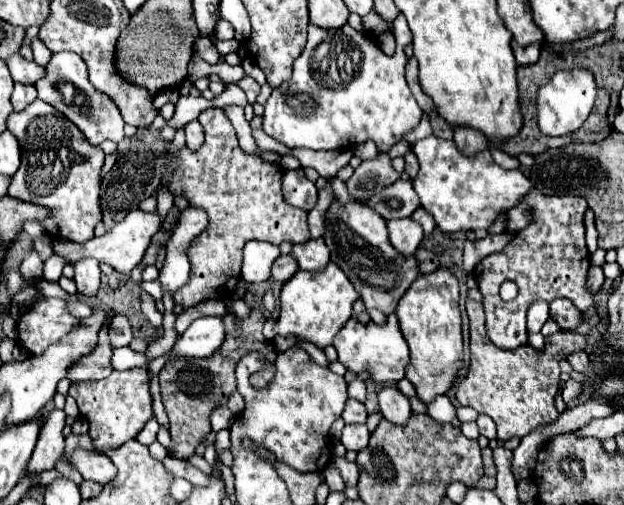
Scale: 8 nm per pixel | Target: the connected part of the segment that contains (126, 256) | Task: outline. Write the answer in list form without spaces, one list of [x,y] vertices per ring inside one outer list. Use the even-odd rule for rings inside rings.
[[[134,210],[126,216],[126,220],[118,222],[110,232],[106,232],[104,236],[94,236],[92,240],[88,242],[82,242],[82,244],[74,244],[70,240],[54,240],[54,252],[62,254],[70,264],[74,264],[76,260],[84,258],[84,256],[92,256],[100,262],[106,262],[110,264],[114,270],[118,270],[120,274],[130,274],[134,266],[140,264],[140,260],[144,258],[144,252],[148,250],[150,246],[150,238],[158,232],[160,228],[160,220],[154,214],[146,214],[142,210]]]

